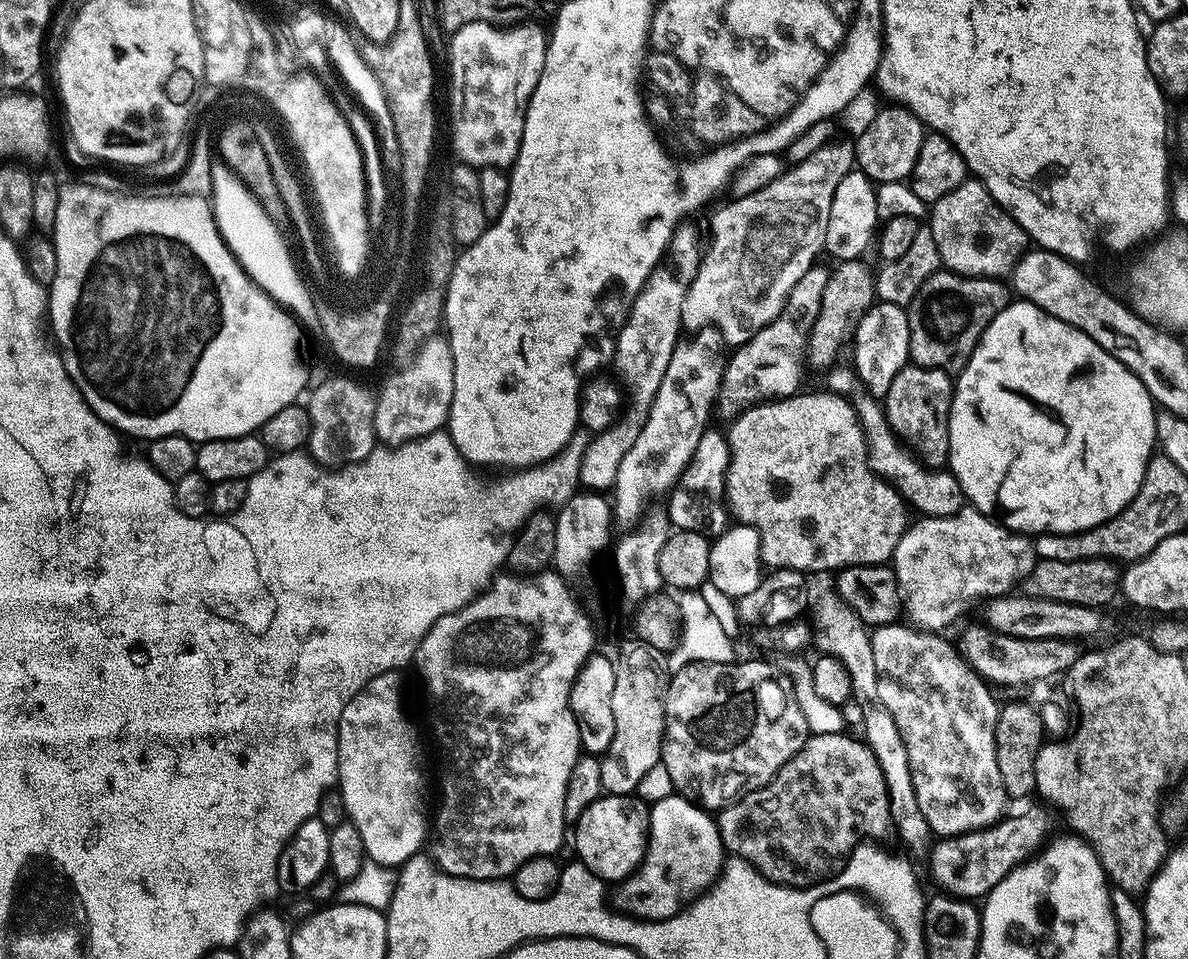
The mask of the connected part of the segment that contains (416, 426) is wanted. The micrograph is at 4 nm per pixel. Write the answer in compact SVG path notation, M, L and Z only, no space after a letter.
M431 338L425 341L413 358L413 364L394 372L396 373L381 386L380 396L378 392L375 397L374 426L377 441L384 446L410 444L422 439L423 436L428 436L431 432L441 431L448 423L448 411L454 394L454 358L447 339Z

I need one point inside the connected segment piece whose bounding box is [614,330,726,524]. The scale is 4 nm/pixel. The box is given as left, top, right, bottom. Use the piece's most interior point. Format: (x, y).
(656, 463)

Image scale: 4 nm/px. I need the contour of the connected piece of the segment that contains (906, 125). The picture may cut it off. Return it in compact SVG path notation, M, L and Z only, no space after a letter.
M892 106L896 108L884 108L864 128L860 137L855 137L856 164L861 172L869 177L877 185L886 182L907 181L914 170L914 162L918 162L918 152L922 150L922 144L926 135L926 125L921 122L909 108Z

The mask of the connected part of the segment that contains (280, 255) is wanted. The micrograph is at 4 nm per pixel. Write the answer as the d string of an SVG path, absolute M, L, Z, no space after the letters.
M219 158L213 159L210 182L210 207L216 218L216 229L220 231L220 236L244 269L244 273L281 308L291 313L305 329L308 327L314 334L319 333L318 314L314 310L312 296L308 293L305 277L298 264L296 268L295 262L292 261L288 244L280 233L283 231L270 215L269 209L258 203L244 183Z

